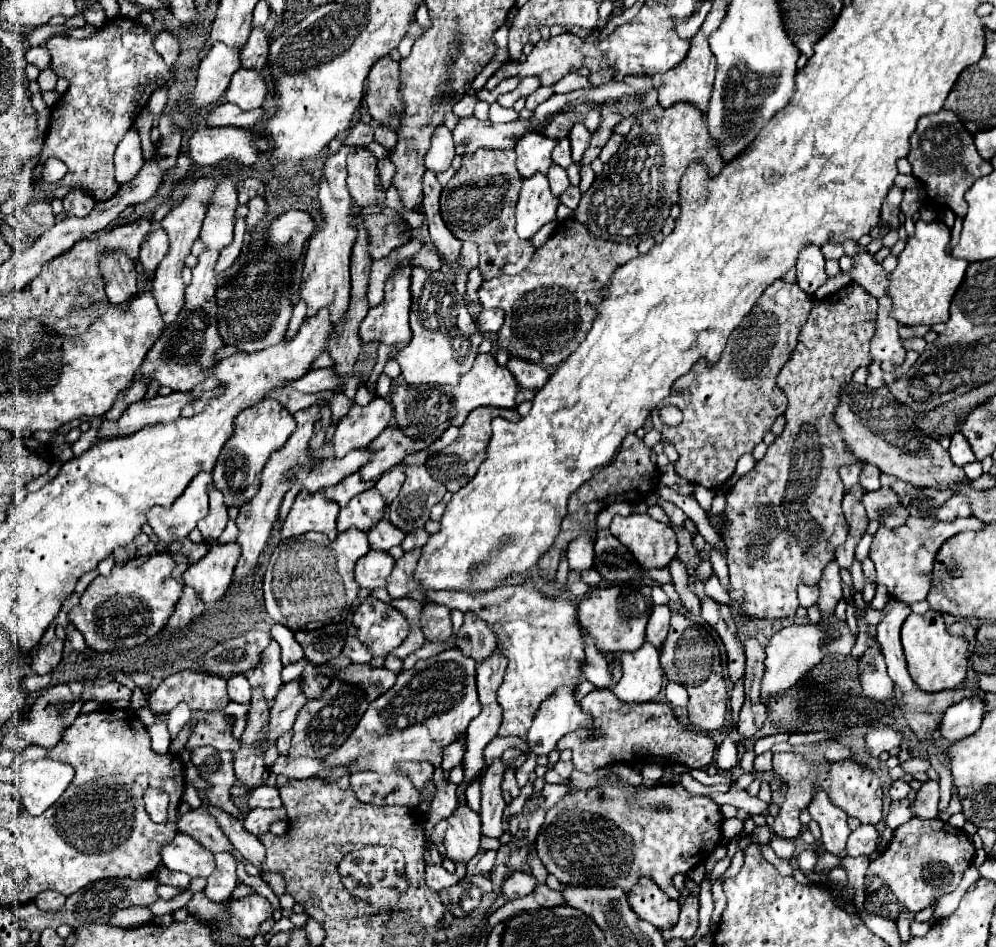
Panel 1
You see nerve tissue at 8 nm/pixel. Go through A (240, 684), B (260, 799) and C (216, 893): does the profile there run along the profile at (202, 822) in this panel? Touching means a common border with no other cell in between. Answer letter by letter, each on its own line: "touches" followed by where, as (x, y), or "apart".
A: apart
B: apart
C: touches (223, 851)

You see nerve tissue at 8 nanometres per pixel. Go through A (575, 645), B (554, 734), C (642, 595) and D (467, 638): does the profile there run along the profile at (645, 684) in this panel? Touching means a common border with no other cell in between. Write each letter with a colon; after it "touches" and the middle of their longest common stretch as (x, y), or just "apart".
A: apart
B: apart
C: touches (634, 650)
D: apart

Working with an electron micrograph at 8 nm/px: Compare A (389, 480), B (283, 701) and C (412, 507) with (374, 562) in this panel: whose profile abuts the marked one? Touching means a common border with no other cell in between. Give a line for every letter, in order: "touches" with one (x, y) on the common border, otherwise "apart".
A: apart
B: apart
C: apart

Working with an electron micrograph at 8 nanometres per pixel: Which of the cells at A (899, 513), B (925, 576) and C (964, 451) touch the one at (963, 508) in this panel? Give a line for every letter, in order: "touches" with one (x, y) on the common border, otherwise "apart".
A: apart
B: touches (953, 519)
C: apart

